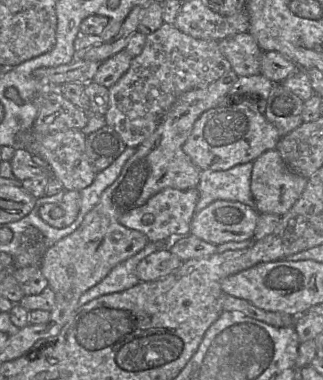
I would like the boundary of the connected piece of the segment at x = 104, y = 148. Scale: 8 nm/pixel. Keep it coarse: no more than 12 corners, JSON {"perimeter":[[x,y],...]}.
{"perimeter":[[108,125],[86,136],[87,155],[96,173],[126,147]]}

